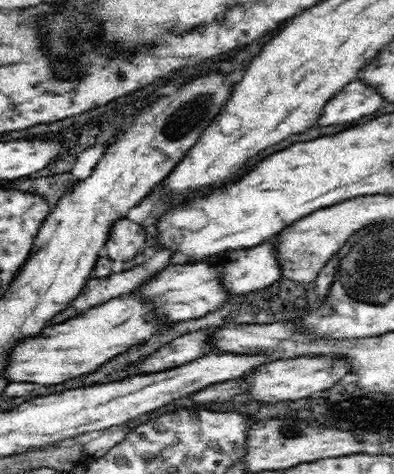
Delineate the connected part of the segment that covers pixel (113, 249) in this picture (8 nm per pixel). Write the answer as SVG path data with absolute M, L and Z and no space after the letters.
M127 217L116 220L110 229L110 238L106 240L104 250L114 261L114 272L123 270L123 263L132 260L136 254L144 250L146 232L140 224L136 224Z

